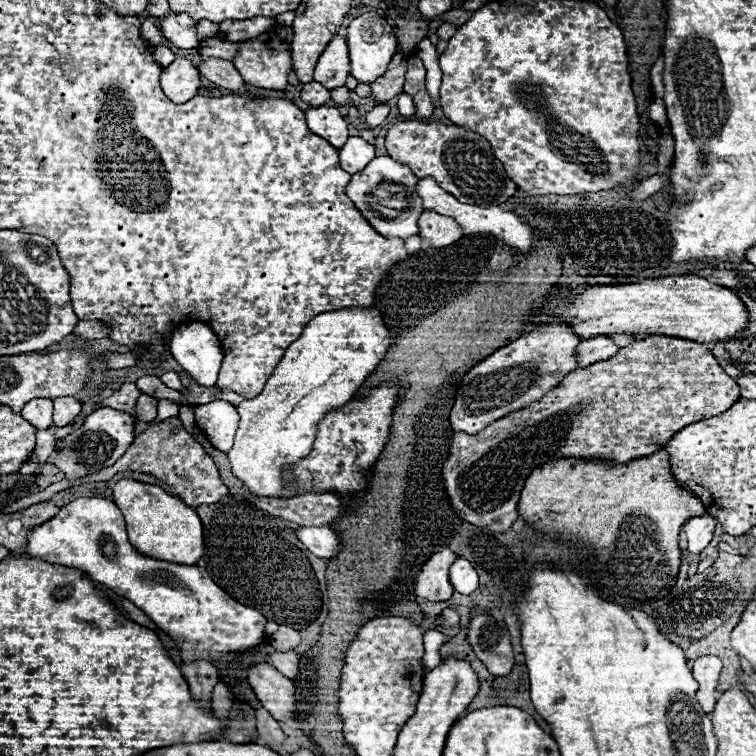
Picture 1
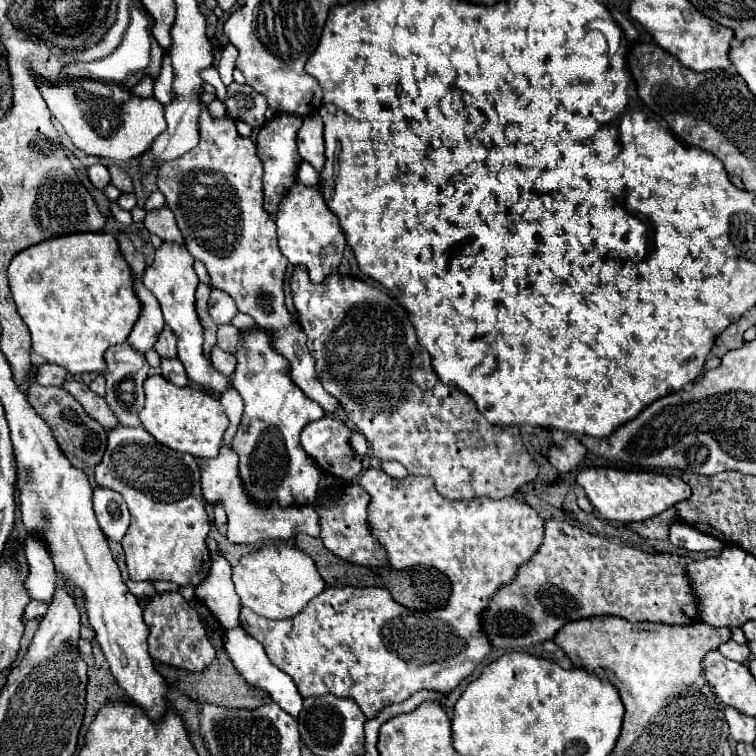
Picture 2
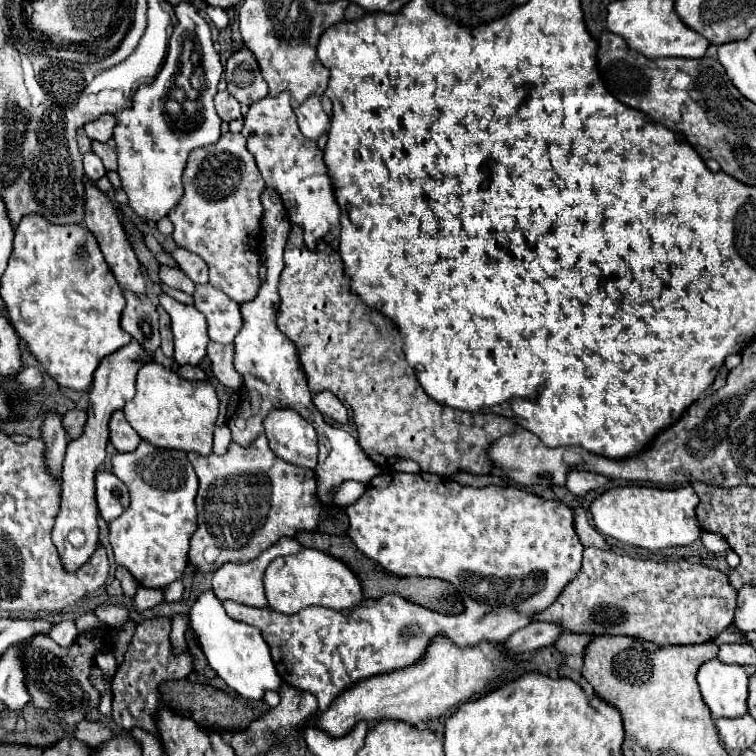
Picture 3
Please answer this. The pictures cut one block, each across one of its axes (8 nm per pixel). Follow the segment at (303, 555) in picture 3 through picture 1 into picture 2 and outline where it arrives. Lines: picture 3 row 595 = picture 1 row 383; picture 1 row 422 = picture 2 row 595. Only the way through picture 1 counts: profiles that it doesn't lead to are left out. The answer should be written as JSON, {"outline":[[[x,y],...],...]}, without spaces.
{"outline":[[[268,544],[260,550],[246,554],[232,570],[232,582],[242,600],[242,606],[248,606],[258,616],[264,618],[290,618],[302,612],[302,608],[316,598],[324,588],[324,580],[318,576],[314,560],[302,550],[280,544]]]}

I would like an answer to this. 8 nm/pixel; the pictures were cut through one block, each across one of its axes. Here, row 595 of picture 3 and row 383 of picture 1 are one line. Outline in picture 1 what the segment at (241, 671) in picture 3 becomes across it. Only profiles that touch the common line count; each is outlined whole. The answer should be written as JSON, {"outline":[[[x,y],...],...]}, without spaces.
{"outline":[[[182,322],[172,330],[170,352],[202,386],[214,386],[224,358],[220,340],[204,322]]]}

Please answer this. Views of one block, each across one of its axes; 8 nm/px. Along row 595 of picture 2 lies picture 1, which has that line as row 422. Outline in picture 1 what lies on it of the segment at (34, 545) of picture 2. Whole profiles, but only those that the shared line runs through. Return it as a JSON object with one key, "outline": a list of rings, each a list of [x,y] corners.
{"outline":[[[46,398],[30,400],[20,414],[38,430],[44,430],[52,426],[52,400],[46,400]]]}

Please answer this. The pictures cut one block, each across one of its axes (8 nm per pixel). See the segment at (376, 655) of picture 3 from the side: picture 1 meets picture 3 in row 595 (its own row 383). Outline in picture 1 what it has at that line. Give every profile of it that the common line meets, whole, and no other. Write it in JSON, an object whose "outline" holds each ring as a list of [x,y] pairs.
{"outline":[[[552,316],[550,320],[538,324],[536,330],[510,342],[506,348],[498,348],[478,366],[470,368],[462,378],[450,412],[452,430],[466,434],[482,432],[502,416],[518,412],[544,398],[564,380],[566,374],[578,368],[578,344],[580,336],[572,330],[572,326],[562,322],[560,316]]]}

